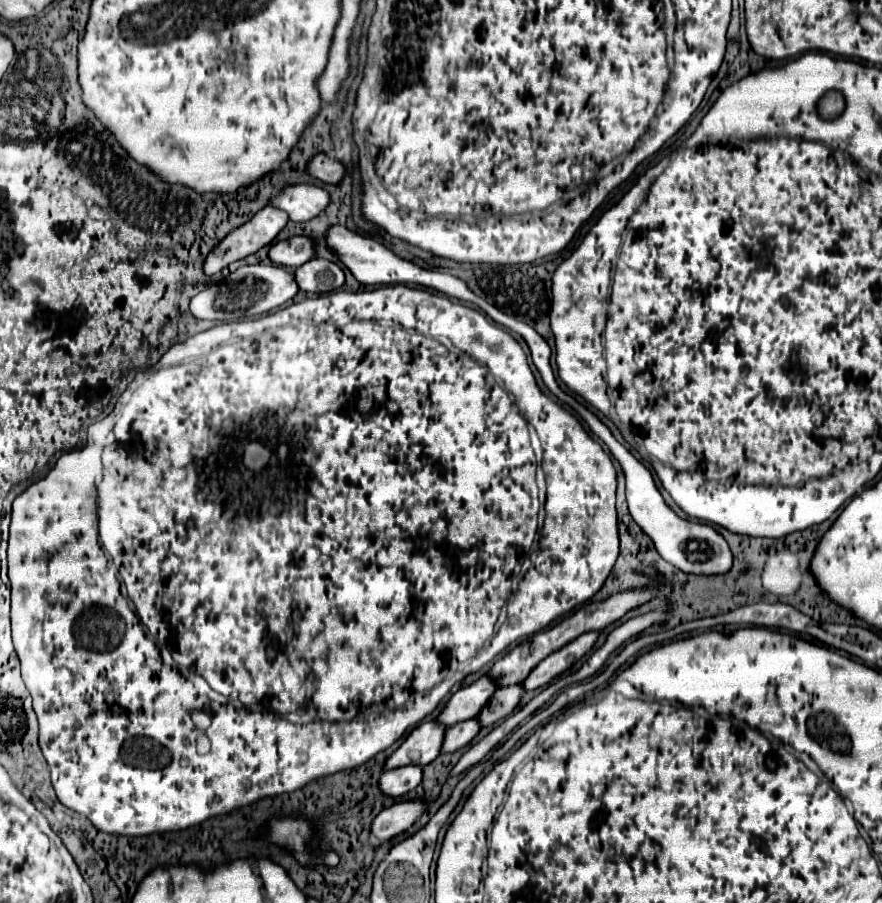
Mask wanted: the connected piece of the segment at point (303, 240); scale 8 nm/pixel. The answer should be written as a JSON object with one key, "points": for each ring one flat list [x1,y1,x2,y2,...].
{"points":[[296,235,290,239,278,241,270,247,272,263,282,265,282,267,290,267,290,269,298,269,300,265,308,263,314,257,316,257,316,247,314,247,312,237]]}

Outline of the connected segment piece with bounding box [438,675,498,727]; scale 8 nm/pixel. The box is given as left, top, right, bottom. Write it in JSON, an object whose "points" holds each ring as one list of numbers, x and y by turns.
{"points":[[482,675,472,685,462,687,460,691,456,691,450,697,450,701,446,703,438,721,444,723,446,727,452,727,472,715,478,715,482,711,482,707,490,701,490,697,494,695,496,689,498,689,496,679,492,679,490,675]]}

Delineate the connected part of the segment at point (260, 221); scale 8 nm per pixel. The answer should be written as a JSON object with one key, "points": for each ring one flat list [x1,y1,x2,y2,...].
{"points":[[272,205,264,207,248,223,226,235,226,239,222,239,212,249,212,253,206,257,204,273,216,275,230,263,244,259,256,253,258,249,266,247,276,239,276,235,286,227,286,223,288,215,282,209,276,209]]}

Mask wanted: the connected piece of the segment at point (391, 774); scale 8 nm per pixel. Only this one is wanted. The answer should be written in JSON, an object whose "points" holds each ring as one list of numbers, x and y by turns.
{"points":[[404,765,398,769,384,771,384,775,380,777,380,789,386,795,400,797,400,795,412,791,416,785,420,785,420,781,422,781,422,767,420,765]]}

